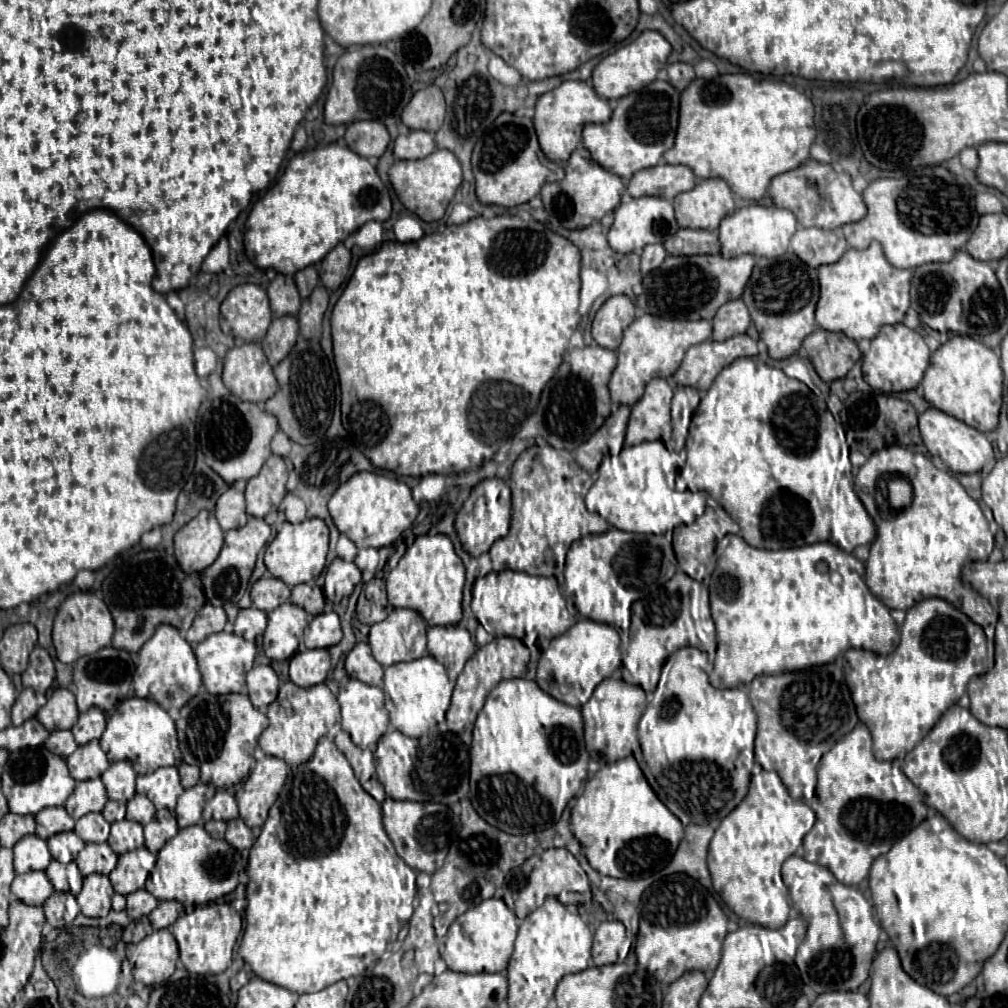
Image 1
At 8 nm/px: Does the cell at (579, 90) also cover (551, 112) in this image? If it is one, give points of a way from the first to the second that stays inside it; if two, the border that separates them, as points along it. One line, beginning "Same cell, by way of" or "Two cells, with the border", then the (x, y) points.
Same cell, by way of (577, 99), (569, 103)

